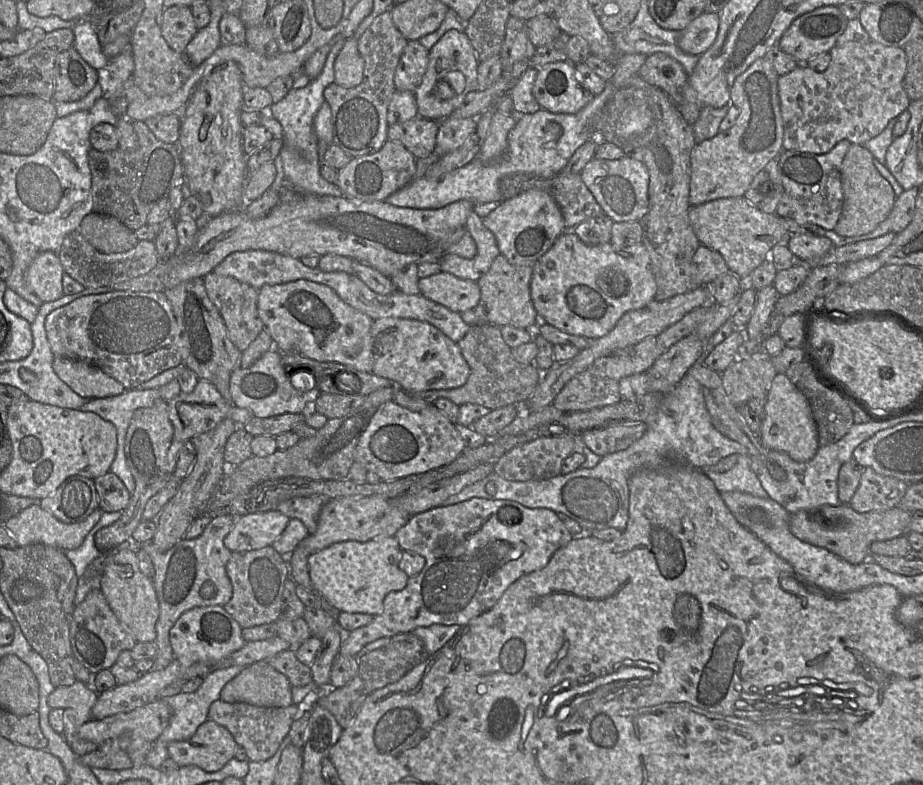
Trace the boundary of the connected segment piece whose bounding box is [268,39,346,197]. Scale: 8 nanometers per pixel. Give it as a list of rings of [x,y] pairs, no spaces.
[[[340,39],[332,46],[326,56],[323,70],[317,78],[310,80],[303,88],[292,88],[281,101],[272,103],[268,109],[268,114],[280,123],[284,133],[284,145],[280,152],[280,158],[286,184],[301,193],[343,196],[335,183],[327,182],[320,174],[318,141],[314,133],[313,122],[318,109],[325,102],[324,90],[334,82],[334,63],[345,41],[345,39]]]

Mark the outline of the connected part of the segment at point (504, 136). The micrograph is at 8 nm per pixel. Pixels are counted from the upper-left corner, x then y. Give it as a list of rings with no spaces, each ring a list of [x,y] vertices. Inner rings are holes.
[[[514,110],[513,117],[511,117],[493,111],[487,136],[477,154],[478,160],[493,162],[504,154],[508,146],[508,134],[522,114]]]

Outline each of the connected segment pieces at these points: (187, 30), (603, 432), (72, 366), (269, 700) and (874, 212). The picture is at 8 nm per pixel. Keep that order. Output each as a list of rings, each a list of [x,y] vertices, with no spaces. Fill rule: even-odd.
[[[175,5],[163,10],[161,34],[172,50],[183,53],[196,32],[190,7]]]
[[[646,422],[608,425],[585,431],[580,440],[599,457],[618,452],[629,447],[647,430]]]
[[[54,356],[53,370],[75,393],[87,399],[118,396],[126,390],[101,369],[82,360]]]
[[[259,661],[244,667],[223,687],[220,700],[266,708],[285,708],[293,704],[291,687],[284,674],[267,661]]]
[[[851,144],[842,161],[841,182],[843,206],[834,231],[842,237],[868,234],[885,221],[894,206],[896,196],[891,185],[879,174],[873,164],[873,155],[863,144]]]

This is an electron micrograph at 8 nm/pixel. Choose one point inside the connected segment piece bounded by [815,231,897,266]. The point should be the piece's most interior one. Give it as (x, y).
(849, 253)

